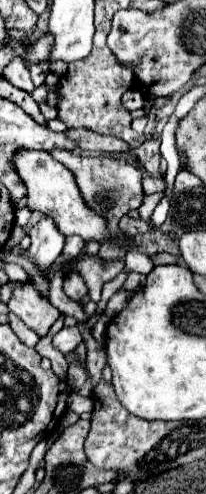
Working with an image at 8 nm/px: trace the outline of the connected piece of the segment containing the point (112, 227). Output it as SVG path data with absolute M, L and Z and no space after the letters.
M48 151L56 161L60 161L64 167L68 167L74 177L76 185L80 189L80 195L84 197L86 205L102 215L108 223L110 235L120 235L118 231L118 221L122 215L126 215L130 209L138 209L142 205L144 193L142 193L142 173L130 165L124 159L114 159L114 157L82 157L76 155L74 151Z

